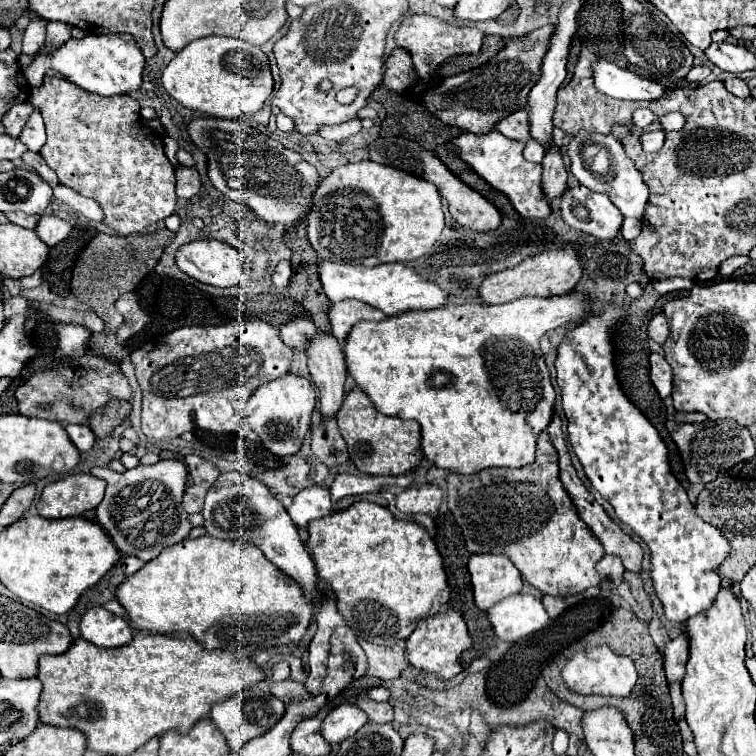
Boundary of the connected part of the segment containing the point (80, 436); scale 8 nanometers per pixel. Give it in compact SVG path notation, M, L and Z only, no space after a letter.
M67 425L67 433L79 451L89 451L95 443L95 435L89 425Z

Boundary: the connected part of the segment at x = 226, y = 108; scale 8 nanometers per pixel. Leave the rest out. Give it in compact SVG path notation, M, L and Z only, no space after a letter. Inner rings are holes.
M203 37L181 49L163 71L163 87L183 107L211 117L237 119L263 107L273 91L273 77L267 55L249 43L233 37Z

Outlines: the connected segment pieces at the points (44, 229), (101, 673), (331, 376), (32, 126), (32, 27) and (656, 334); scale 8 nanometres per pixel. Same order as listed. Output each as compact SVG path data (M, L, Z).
M43 215L37 223L35 233L39 239L43 239L47 243L47 247L53 247L71 233L71 223L65 219L59 219L55 215Z
M137 631L131 643L117 649L103 649L85 639L77 639L63 655L43 655L37 679L43 683L39 699L39 723L53 727L73 727L85 733L87 749L103 755L131 755L147 739L177 729L187 733L195 721L209 715L209 705L237 695L265 677L265 671L247 657L233 651L207 651L191 635L151 635Z
M317 331L317 335L307 343L305 355L309 361L309 373L321 395L319 413L323 419L335 417L345 397L343 385L347 379L347 371L343 349L331 333Z
M33 111L31 117L27 119L27 125L23 127L19 141L27 145L29 151L39 151L45 145L45 125L43 125L43 117L39 111Z
M35 19L29 23L29 27L25 29L25 37L23 37L23 53L27 55L35 55L39 45L43 45L43 37L45 37L45 21L43 19Z
M657 313L657 315L649 321L647 333L649 333L649 337L651 337L655 343L659 343L659 345L663 345L663 343L667 341L669 325L667 325L667 319L665 319L663 313Z

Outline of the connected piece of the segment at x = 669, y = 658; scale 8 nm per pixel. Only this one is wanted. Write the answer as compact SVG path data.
M679 633L663 649L663 667L665 667L669 683L683 679L687 657L689 657L689 653L687 653L687 633Z

